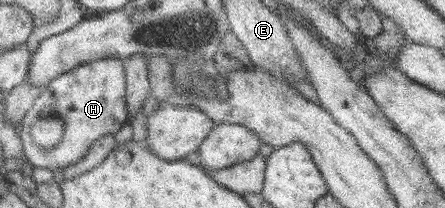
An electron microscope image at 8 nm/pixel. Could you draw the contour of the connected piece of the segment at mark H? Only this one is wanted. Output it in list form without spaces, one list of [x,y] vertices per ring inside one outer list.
[[[110,58],[110,59],[102,59],[95,62],[89,62],[88,64],[83,64],[64,75],[61,75],[58,79],[54,80],[49,86],[46,87],[44,93],[42,93],[42,97],[39,97],[38,101],[34,108],[28,112],[27,118],[23,121],[23,130],[21,133],[23,134],[25,151],[27,157],[34,165],[34,167],[46,168],[49,170],[62,169],[63,171],[72,167],[72,165],[76,165],[83,161],[88,153],[92,151],[92,145],[95,145],[102,137],[108,137],[108,135],[116,135],[124,125],[130,123],[130,112],[128,107],[128,92],[129,92],[129,83],[127,76],[127,61],[120,58]]]

